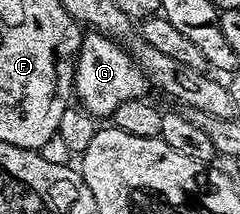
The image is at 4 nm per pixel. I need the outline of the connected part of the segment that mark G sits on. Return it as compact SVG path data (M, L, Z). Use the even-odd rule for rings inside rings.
M87 30L74 60L73 98L77 106L95 117L113 116L116 105L120 105L123 99L140 99L147 94L148 80L138 66L138 60L118 42L117 38L102 35L99 31Z

